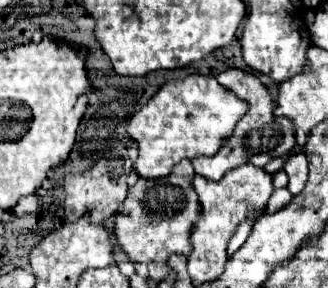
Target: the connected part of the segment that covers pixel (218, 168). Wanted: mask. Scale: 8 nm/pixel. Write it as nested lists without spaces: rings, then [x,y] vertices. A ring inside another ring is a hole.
[[[229,68],[229,70],[221,72],[217,76],[217,80],[225,88],[229,88],[231,92],[237,92],[237,96],[247,100],[249,102],[249,112],[243,116],[243,120],[239,120],[237,132],[225,142],[225,148],[221,148],[221,152],[217,152],[211,158],[199,156],[197,160],[193,160],[193,168],[199,176],[203,176],[207,180],[221,180],[227,170],[237,168],[237,166],[247,164],[247,162],[263,168],[269,160],[273,160],[277,156],[285,156],[295,146],[295,126],[293,126],[293,122],[289,118],[279,118],[279,116],[273,114],[275,108],[277,108],[277,102],[271,98],[271,92],[267,90],[267,86],[255,74],[249,74],[249,72],[239,70],[239,68]]]

